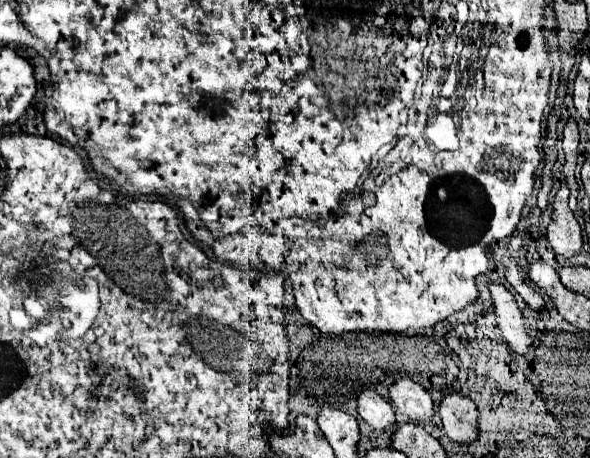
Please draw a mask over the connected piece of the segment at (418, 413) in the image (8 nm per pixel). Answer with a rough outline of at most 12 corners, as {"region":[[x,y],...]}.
{"region":[[408,377],[390,385],[390,403],[412,421],[434,415],[430,393]]}

